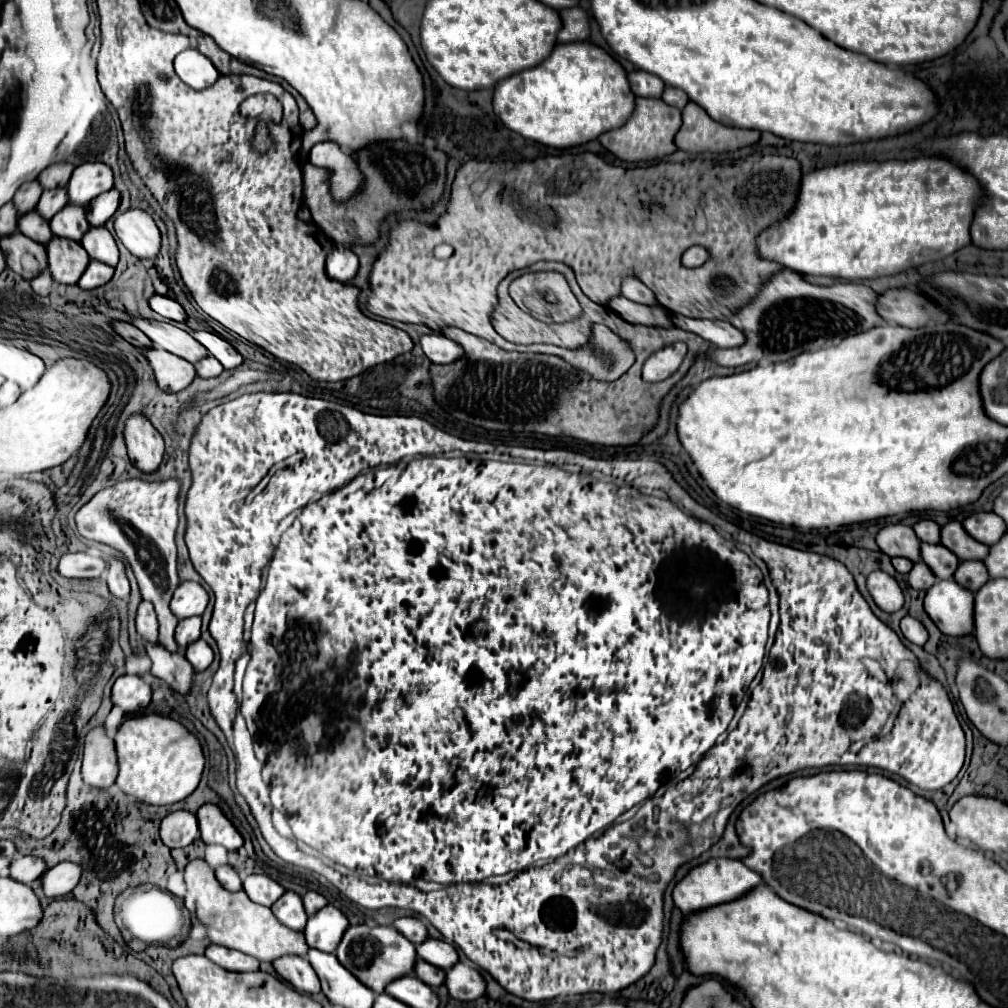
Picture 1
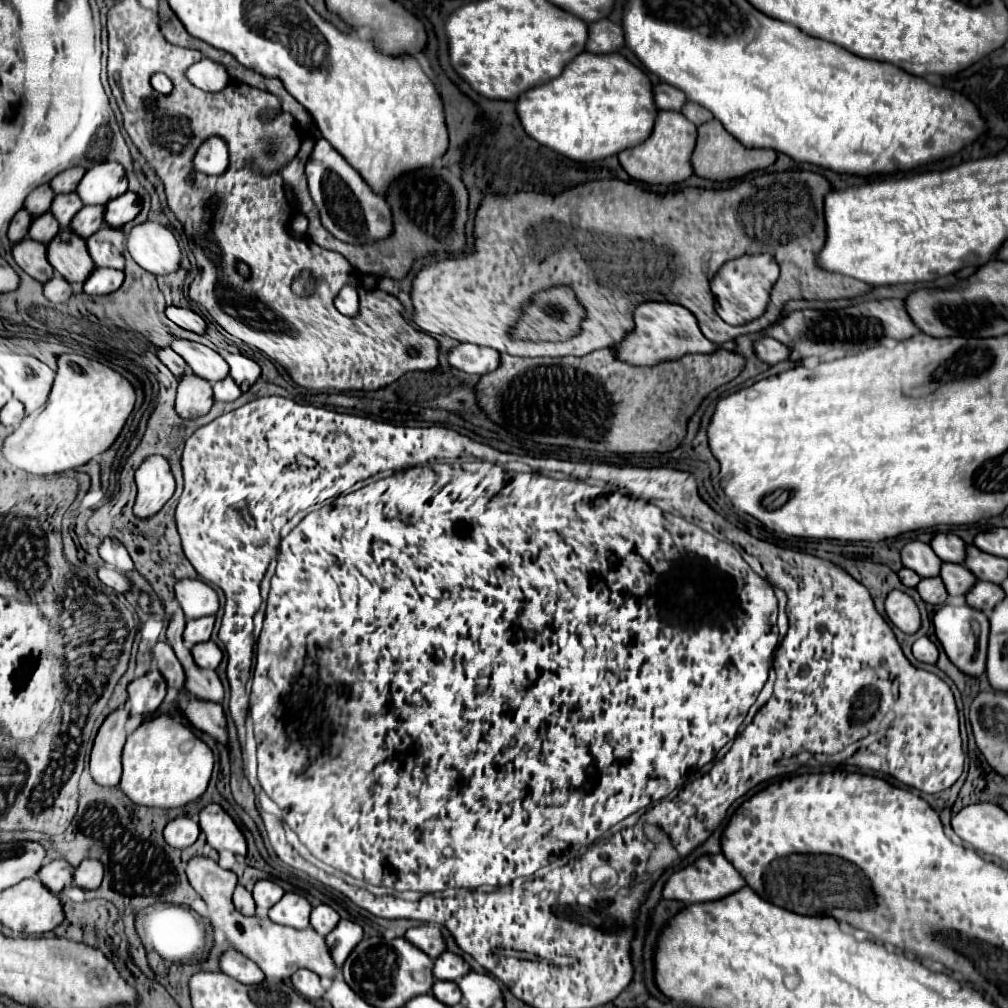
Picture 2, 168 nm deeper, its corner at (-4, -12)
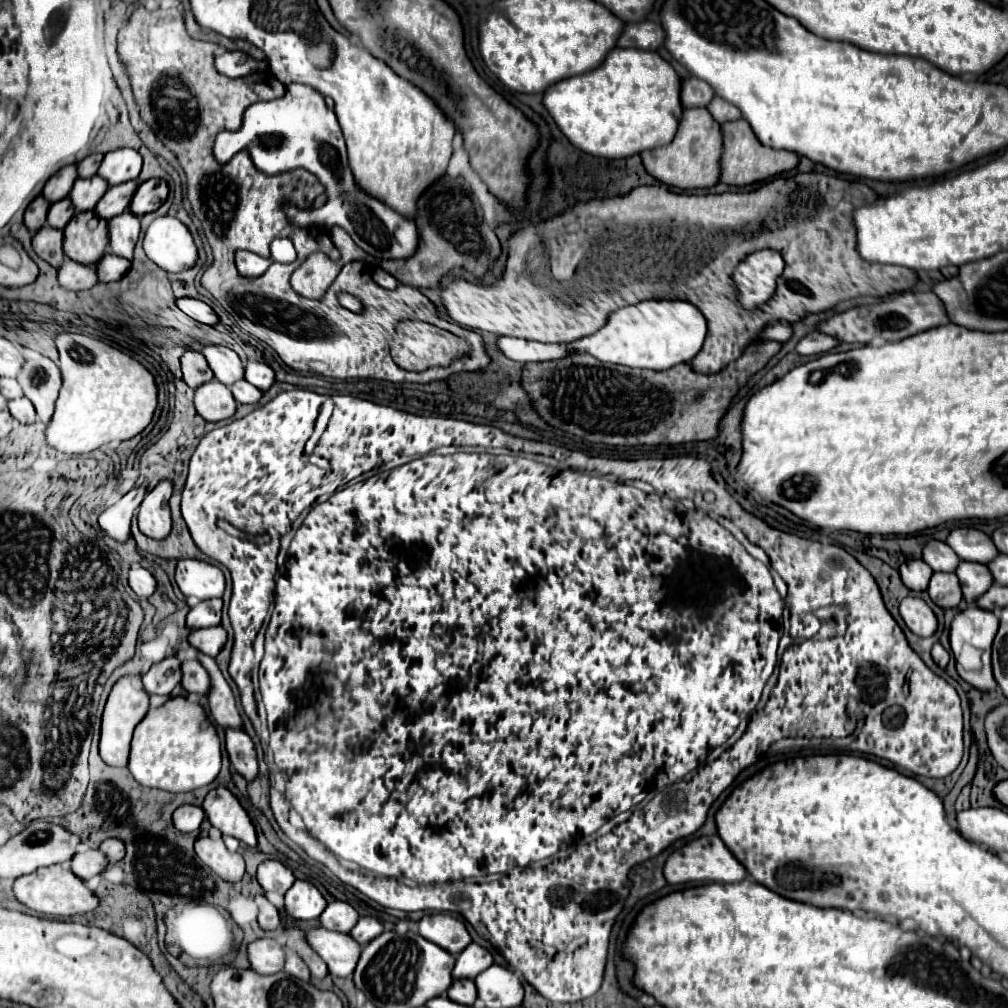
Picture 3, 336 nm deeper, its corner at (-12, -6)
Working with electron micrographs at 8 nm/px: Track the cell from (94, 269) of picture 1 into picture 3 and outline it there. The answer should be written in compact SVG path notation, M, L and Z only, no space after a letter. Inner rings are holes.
M104 255L98 263L98 281L100 283L112 283L120 281L130 269L130 261L116 257L116 255Z

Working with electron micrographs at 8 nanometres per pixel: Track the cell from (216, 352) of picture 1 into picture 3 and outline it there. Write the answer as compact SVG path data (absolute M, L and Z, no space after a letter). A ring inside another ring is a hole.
M248 361L246 363L246 381L258 387L260 391L266 391L274 383L274 371L270 365L262 361Z

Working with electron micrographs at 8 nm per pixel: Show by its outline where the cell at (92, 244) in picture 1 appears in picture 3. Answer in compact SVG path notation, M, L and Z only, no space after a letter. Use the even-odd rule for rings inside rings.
M124 211L122 215L108 221L108 239L110 239L108 251L130 261L138 235L140 235L138 217L130 215L130 211Z

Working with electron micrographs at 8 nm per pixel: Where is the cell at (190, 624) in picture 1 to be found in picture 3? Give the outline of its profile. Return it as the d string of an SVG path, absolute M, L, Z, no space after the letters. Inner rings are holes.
M208 599L200 601L196 607L190 609L186 625L188 629L206 629L220 625L222 615L222 599Z

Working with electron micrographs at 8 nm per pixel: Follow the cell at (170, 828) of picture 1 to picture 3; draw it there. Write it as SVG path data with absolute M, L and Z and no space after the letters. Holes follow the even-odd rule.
M182 805L174 811L174 827L182 833L198 831L204 821L204 811L196 805Z

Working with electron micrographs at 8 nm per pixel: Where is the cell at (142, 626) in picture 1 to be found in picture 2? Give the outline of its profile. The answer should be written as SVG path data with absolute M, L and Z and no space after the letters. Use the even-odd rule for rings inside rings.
M156 643L152 647L152 653L154 657L158 659L158 665L160 665L160 673L164 673L164 679L168 683L168 687L174 687L174 689L184 689L184 683L186 683L186 673L180 665L180 661L176 659L172 647L168 643Z

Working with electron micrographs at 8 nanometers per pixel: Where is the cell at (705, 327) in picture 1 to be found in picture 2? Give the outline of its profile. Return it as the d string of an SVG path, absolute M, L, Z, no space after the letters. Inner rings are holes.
M764 337L756 343L756 353L762 361L774 365L778 361L786 361L790 357L790 349L786 345L782 345L780 341L772 339L772 337Z

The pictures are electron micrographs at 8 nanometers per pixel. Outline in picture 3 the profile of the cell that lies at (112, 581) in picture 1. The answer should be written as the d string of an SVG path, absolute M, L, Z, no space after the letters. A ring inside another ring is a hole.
M146 487L130 489L118 503L108 507L100 515L100 529L106 531L114 541L126 543L132 537L132 533L130 533L132 515L138 509L140 501L144 499L144 493L146 493Z

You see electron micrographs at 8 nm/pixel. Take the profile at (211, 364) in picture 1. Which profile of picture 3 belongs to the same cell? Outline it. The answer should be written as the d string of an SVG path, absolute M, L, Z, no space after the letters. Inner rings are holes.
M240 379L238 383L230 385L230 391L238 403L256 403L262 397L262 391L250 385L246 379Z

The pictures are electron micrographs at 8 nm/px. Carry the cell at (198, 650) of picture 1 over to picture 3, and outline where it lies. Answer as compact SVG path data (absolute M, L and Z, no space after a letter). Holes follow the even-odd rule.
M222 625L208 627L208 629L196 629L196 631L190 633L188 641L198 651L202 651L210 657L216 657L222 651L224 643L226 643L226 631L222 629Z

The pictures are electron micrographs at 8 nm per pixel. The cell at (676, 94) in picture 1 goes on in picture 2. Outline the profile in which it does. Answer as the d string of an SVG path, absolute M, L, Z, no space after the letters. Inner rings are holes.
M692 101L682 109L682 115L688 117L694 125L702 125L702 123L714 119L714 115L712 115L706 107L702 107L702 105L698 105L698 103L692 103Z

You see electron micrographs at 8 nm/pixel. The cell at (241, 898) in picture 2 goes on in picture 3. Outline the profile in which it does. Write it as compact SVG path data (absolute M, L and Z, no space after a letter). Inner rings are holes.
M256 895L254 903L258 905L258 923L260 923L260 927L266 929L266 931L276 929L280 925L278 909L264 895Z

